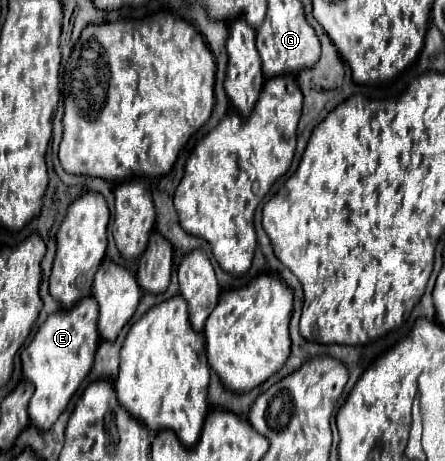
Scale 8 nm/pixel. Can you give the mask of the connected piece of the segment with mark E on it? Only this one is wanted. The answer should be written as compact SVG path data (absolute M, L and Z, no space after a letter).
M83 297L83 301L77 301L75 307L51 313L47 321L37 329L33 341L23 349L23 375L35 387L35 393L29 401L29 417L31 423L39 429L49 429L57 421L57 417L69 405L73 393L79 389L81 381L87 377L99 343L97 313L99 311L95 299Z

